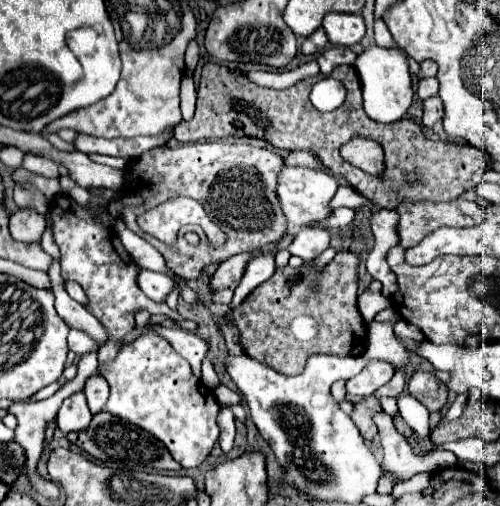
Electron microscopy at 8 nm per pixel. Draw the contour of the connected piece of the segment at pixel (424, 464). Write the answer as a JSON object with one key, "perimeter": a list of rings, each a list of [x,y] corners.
{"perimeter":[[[386,412],[374,416],[382,444],[382,472],[394,476],[394,482],[406,482],[420,472],[438,472],[456,464],[456,456],[448,450],[432,450],[428,454],[414,454],[408,440],[396,430],[392,418]]]}

